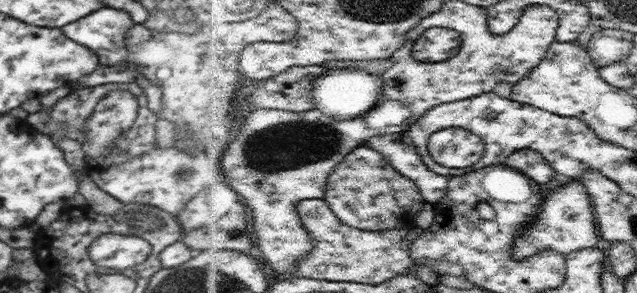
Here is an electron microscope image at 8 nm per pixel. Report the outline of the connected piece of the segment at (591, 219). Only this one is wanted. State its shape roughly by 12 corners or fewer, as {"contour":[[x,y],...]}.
{"contour":[[574,179],[550,194],[516,237],[515,259],[546,249],[599,245],[588,187]]}

